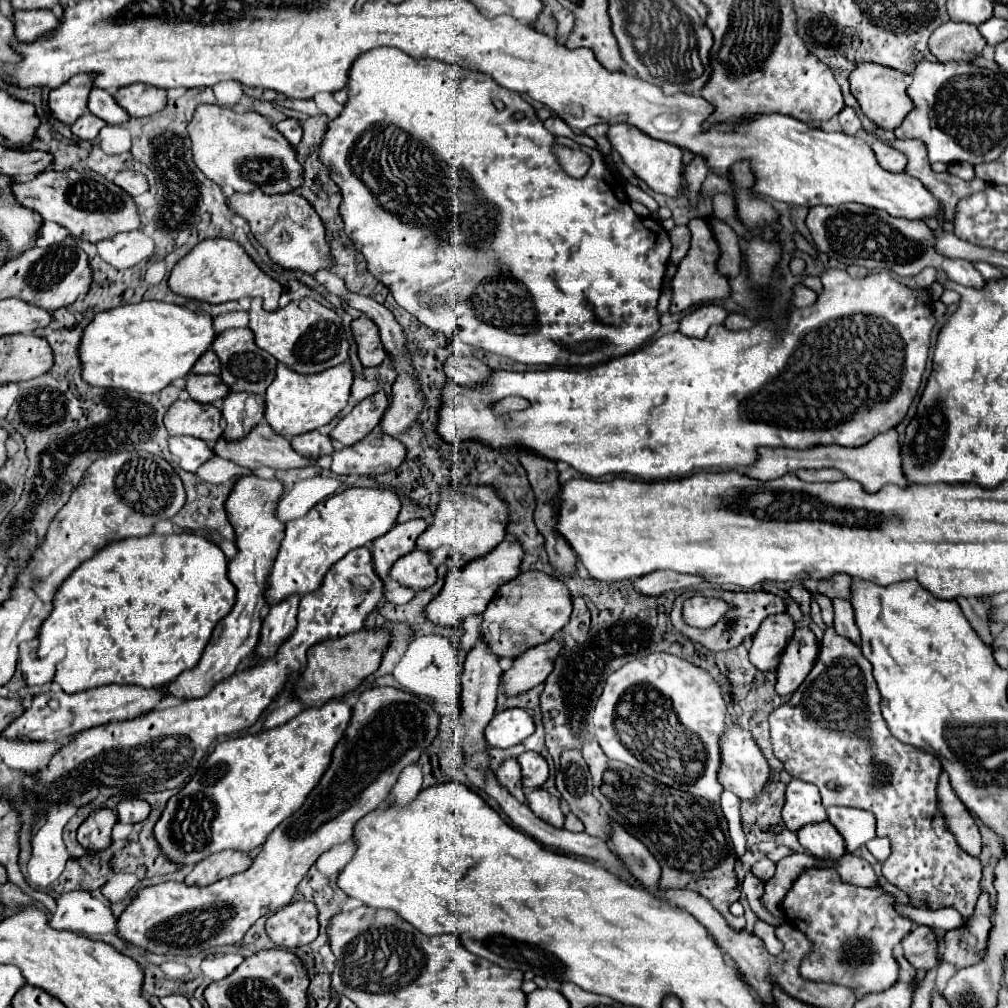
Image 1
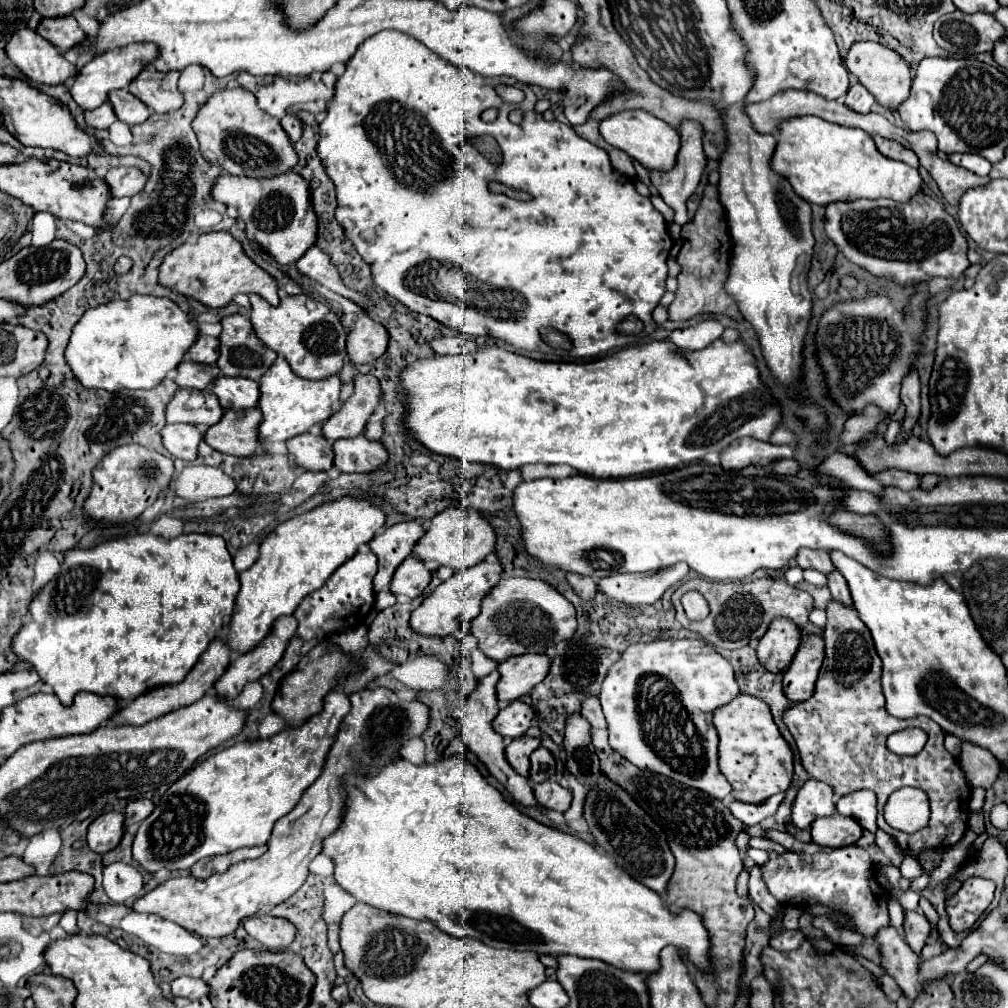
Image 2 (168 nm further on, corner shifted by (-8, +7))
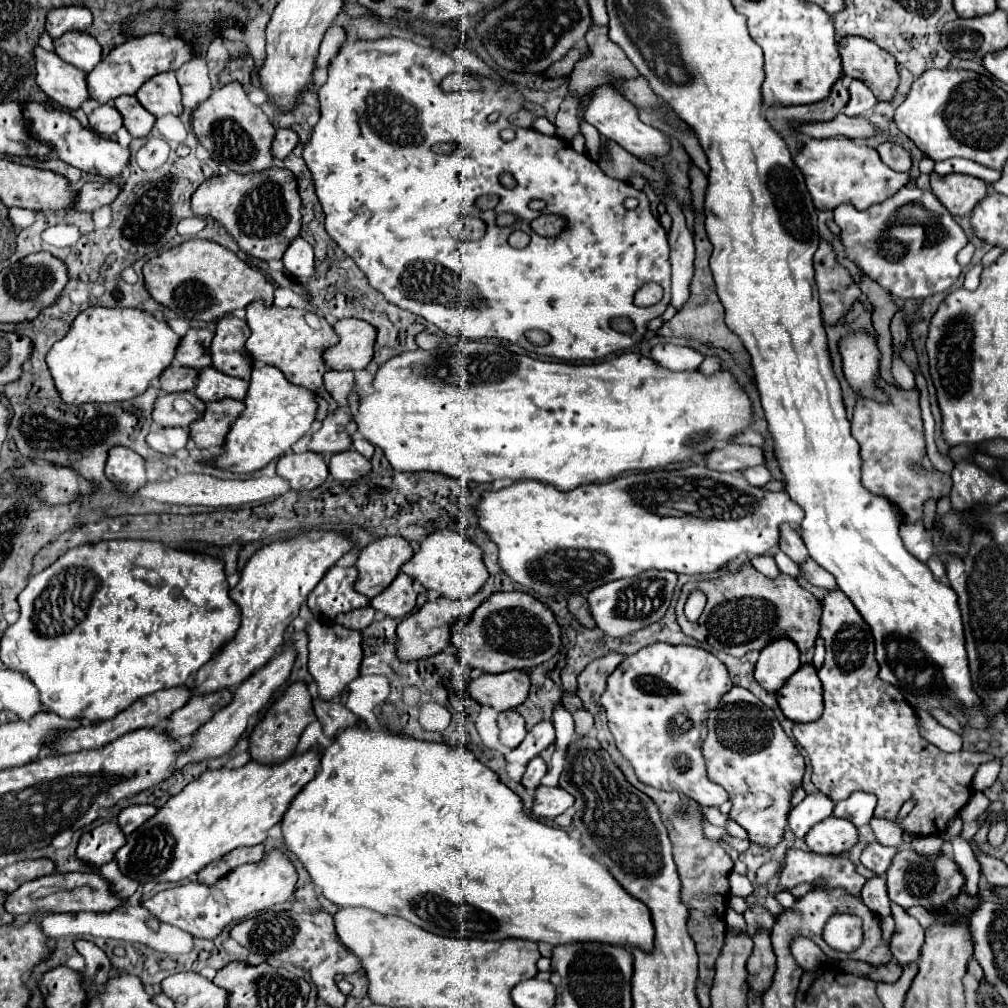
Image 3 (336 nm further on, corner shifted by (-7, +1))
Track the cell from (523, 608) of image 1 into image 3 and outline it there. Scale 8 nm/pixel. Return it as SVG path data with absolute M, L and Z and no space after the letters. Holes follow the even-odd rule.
M497 592L473 612L471 620L463 624L461 634L451 640L457 646L459 658L469 668L501 674L509 670L535 668L551 660L561 646L561 626L557 624L553 610L533 596L523 592Z

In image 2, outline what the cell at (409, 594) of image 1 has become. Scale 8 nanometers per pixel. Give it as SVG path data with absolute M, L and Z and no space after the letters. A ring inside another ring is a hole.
M382 590L382 592L378 592L378 594L376 594L376 602L374 602L374 608L376 608L376 610L384 610L384 608L392 606L394 602L396 602L394 594L390 594L388 590L386 590L386 592Z

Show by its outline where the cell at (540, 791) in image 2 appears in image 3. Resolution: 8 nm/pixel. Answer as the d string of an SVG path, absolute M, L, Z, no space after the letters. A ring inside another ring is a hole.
M539 786L535 790L533 814L537 818L555 818L573 806L573 796L563 788L547 788Z

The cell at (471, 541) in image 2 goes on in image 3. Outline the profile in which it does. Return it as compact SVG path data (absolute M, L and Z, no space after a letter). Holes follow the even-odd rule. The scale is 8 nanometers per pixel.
M449 528L433 530L419 544L419 550L413 554L413 558L405 566L401 566L401 572L419 580L427 590L433 588L441 596L447 596L447 598L469 598L489 578L485 564L483 564L481 548L469 542L461 532L449 530Z

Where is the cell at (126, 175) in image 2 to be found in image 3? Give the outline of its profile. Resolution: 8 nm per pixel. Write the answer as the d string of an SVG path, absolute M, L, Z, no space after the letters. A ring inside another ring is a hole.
M87 182L79 188L79 198L75 202L75 210L93 212L105 204L111 204L121 192L119 184L113 182Z

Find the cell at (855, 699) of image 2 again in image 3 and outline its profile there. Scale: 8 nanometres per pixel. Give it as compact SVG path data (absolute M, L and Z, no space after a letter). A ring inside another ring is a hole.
M829 592L823 600L823 616L821 616L821 632L825 638L827 656L819 670L819 678L823 682L823 704L825 710L821 718L809 724L793 724L795 740L805 748L813 768L813 784L827 794L833 802L845 800L853 790L865 790L877 796L877 810L875 818L897 822L905 834L913 836L929 836L929 834L943 834L947 824L961 812L961 808L971 798L971 780L977 768L991 760L993 756L987 752L969 752L959 750L955 754L947 754L933 746L931 742L919 736L919 716L915 710L905 702L903 694L877 678L879 666L875 660L875 646L873 636L861 614L855 610L851 600L841 592ZM913 798L917 802L915 810L899 820L899 806Z

